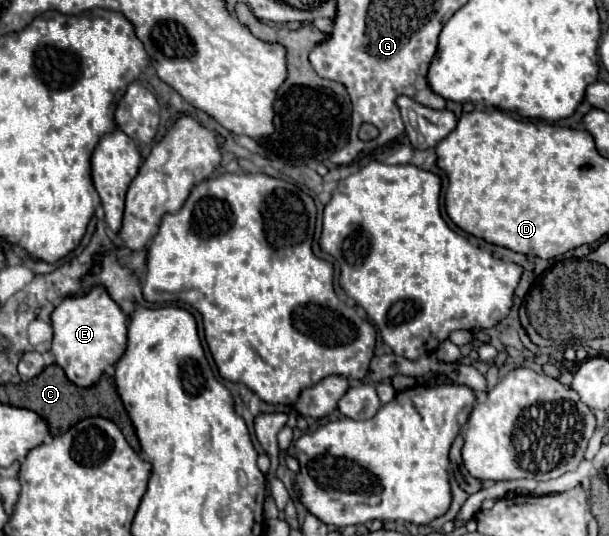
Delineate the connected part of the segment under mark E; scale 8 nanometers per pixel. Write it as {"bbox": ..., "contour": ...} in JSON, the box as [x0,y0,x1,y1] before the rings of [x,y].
{"bbox":[52,287,126,387],"contour":[[[104,287],[92,289],[88,295],[82,299],[64,299],[52,313],[52,329],[54,329],[54,339],[52,339],[52,355],[56,363],[64,369],[66,377],[80,387],[94,385],[106,367],[114,365],[126,351],[126,315],[124,311],[112,301],[112,297],[106,293]]]}

